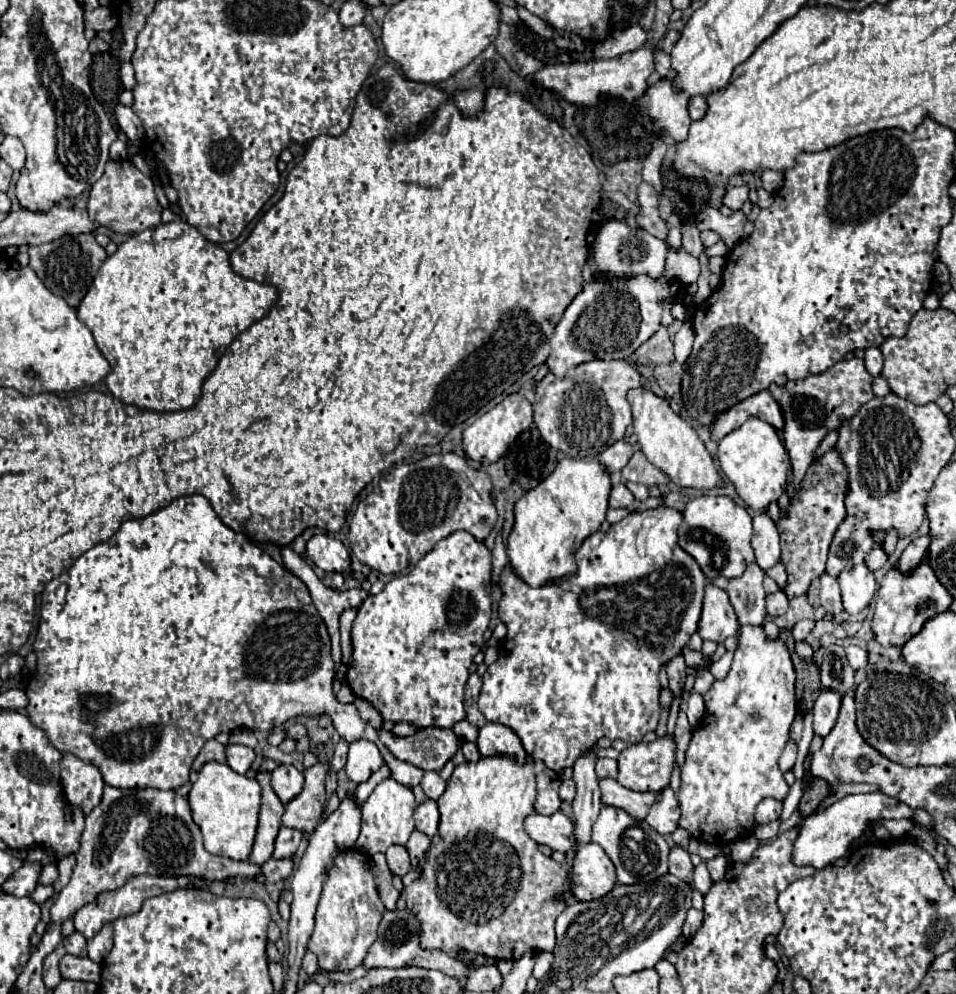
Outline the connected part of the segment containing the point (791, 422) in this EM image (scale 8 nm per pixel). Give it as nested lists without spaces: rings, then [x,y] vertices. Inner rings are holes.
[[[853,357],[849,361],[847,359],[839,361],[835,367],[827,369],[821,375],[811,375],[803,381],[801,379],[791,381],[783,387],[769,387],[771,395],[775,395],[775,399],[779,401],[779,405],[783,407],[783,413],[785,413],[783,437],[785,437],[785,447],[791,457],[793,485],[797,491],[801,489],[805,473],[813,461],[813,451],[823,441],[823,437],[829,431],[835,431],[841,421],[851,419],[851,415],[855,415],[855,411],[863,403],[873,399],[871,381],[873,381],[873,377],[867,373],[863,359]]]

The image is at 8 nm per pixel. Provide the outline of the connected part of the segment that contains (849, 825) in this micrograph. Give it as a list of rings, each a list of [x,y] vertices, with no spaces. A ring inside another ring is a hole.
[[[881,791],[865,793],[865,795],[847,795],[833,805],[825,807],[823,811],[815,811],[807,817],[803,817],[797,823],[797,839],[793,843],[793,863],[799,867],[815,867],[823,869],[827,865],[833,865],[839,857],[847,855],[847,847],[859,839],[865,833],[865,827],[869,821],[885,821],[885,819],[903,819],[911,817],[913,809],[901,803],[895,797],[889,797]]]

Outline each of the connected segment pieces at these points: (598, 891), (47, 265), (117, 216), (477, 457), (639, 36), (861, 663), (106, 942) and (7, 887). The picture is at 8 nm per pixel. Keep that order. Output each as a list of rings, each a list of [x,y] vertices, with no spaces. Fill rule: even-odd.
[[[597,843],[579,845],[569,879],[573,897],[579,901],[593,901],[607,895],[615,885],[615,867],[605,851]]]
[[[65,235],[63,239],[29,247],[29,265],[39,275],[43,285],[63,297],[71,307],[77,307],[83,295],[89,291],[93,277],[107,259],[105,249],[95,241],[93,235]]]
[[[109,161],[103,177],[93,183],[87,211],[97,225],[109,227],[117,233],[139,233],[161,223],[161,205],[155,197],[155,183],[149,175],[141,173],[129,161]]]
[[[521,393],[507,395],[497,407],[493,407],[489,413],[481,415],[473,425],[469,425],[463,431],[465,455],[479,465],[491,465],[505,455],[505,451],[513,443],[513,439],[519,433],[523,433],[525,429],[529,429],[531,423],[533,423],[533,405]]]
[[[633,25],[629,29],[617,31],[609,35],[605,41],[597,43],[595,59],[617,59],[625,53],[637,51],[647,41],[647,31],[641,25]]]
[[[849,645],[845,647],[845,653],[847,653],[847,661],[853,669],[861,669],[861,667],[867,667],[867,651],[861,649],[861,647],[855,647],[855,645]]]
[[[105,923],[103,929],[101,929],[95,937],[91,937],[91,939],[87,941],[89,959],[95,961],[95,963],[101,963],[103,957],[109,955],[111,947],[113,947],[113,925],[111,925],[111,923]]]
[[[23,863],[21,869],[17,869],[5,883],[3,883],[3,893],[11,893],[15,897],[25,897],[29,895],[39,881],[39,871],[41,865],[31,865]]]

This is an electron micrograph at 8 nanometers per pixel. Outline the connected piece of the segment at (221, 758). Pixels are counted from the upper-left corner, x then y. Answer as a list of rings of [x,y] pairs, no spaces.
[[[209,739],[203,749],[199,751],[199,755],[193,761],[193,771],[199,771],[205,763],[209,761],[217,761],[217,763],[225,763],[225,747],[221,743],[217,743],[215,739]]]

